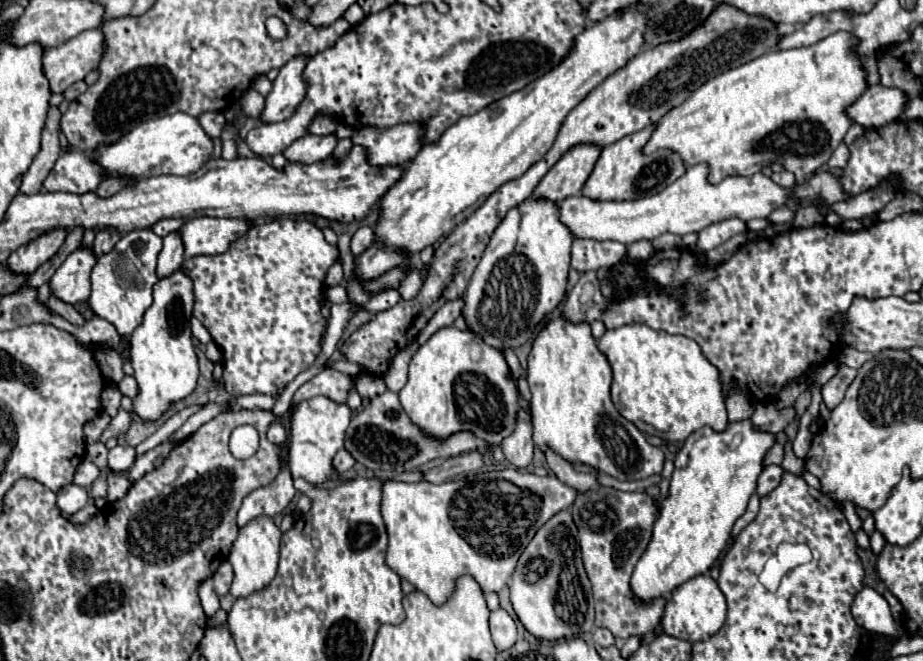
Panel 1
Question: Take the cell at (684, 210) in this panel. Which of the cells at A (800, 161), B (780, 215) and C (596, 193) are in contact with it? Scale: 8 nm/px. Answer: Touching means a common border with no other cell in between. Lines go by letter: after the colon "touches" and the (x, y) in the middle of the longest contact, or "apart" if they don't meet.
A: touches (724, 178)
B: touches (774, 209)
C: touches (634, 199)

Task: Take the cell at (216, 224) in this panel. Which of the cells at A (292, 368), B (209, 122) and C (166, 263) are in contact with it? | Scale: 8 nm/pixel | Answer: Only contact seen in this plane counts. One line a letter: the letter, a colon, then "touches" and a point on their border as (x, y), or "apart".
A: touches (223, 251)
B: apart
C: touches (182, 243)

